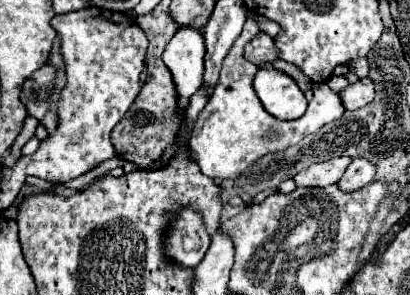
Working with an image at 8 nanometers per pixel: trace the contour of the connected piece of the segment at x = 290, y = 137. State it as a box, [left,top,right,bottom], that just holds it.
[190,19,344,179]

